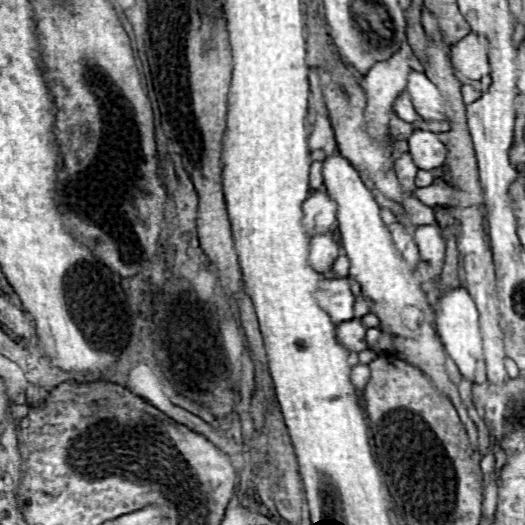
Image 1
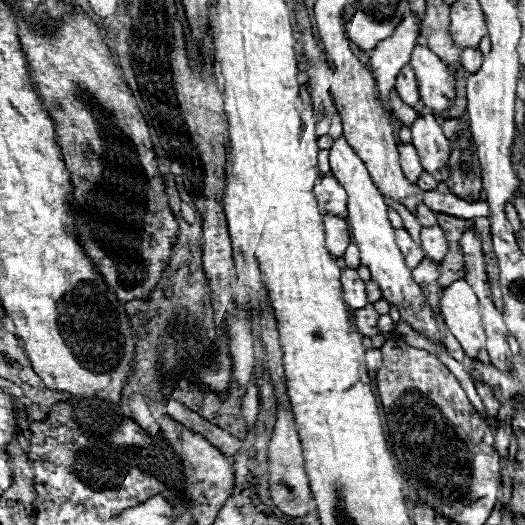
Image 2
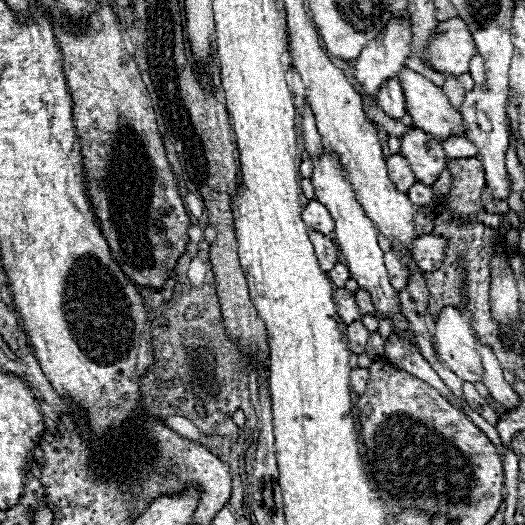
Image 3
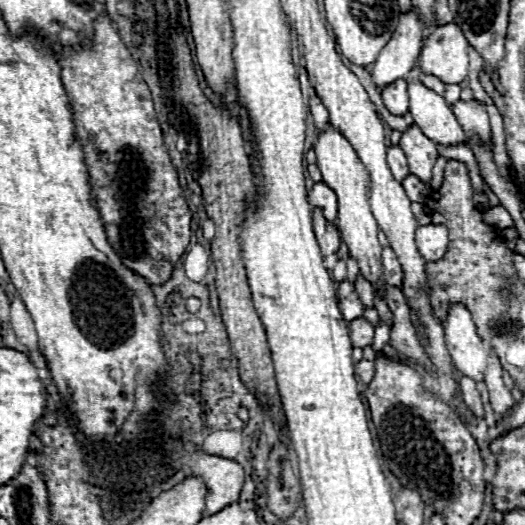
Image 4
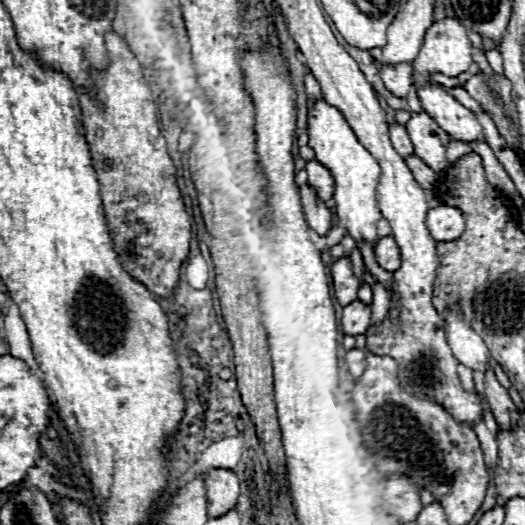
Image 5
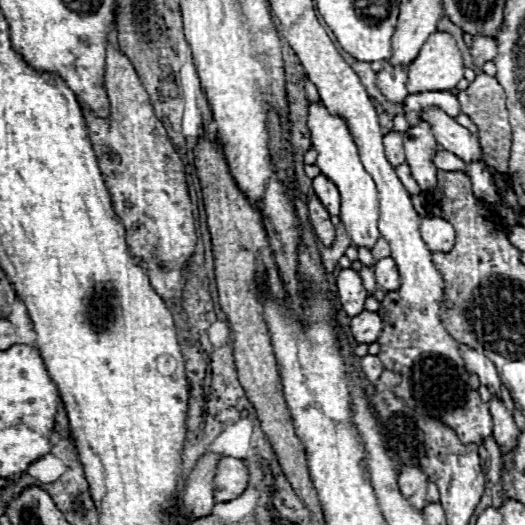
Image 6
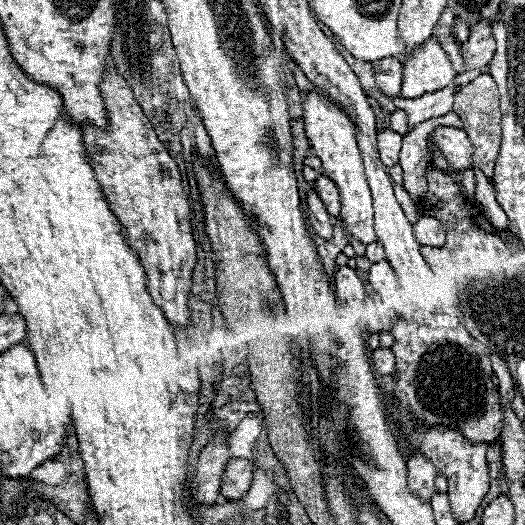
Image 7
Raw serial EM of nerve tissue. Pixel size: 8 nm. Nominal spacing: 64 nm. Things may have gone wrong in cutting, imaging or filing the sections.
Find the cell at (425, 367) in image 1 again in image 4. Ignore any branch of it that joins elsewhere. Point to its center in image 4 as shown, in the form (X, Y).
(346, 175)

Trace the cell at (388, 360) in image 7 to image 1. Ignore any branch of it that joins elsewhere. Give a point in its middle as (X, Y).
(360, 376)

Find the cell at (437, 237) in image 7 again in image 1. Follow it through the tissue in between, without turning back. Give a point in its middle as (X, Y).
(432, 259)

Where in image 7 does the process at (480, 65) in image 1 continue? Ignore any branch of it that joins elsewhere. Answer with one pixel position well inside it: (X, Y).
(427, 70)

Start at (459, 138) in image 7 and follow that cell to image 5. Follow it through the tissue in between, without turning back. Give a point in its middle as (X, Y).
(454, 118)

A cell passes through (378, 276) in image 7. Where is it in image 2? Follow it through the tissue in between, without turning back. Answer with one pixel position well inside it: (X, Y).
(413, 254)

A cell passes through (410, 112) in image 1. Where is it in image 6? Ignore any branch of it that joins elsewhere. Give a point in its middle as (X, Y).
(392, 81)

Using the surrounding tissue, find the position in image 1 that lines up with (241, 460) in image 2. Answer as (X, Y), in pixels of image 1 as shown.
(244, 460)

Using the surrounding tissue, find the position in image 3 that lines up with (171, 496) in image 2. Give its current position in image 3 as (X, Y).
(174, 501)

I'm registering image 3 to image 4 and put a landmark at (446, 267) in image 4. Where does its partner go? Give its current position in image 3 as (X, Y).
(446, 275)

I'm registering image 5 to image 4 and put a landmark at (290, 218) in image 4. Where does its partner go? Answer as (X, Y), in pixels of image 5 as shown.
(278, 201)

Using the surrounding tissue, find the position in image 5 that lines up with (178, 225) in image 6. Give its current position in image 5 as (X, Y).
(174, 231)

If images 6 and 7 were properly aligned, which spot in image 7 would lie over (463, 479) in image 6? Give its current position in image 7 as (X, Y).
(471, 473)

